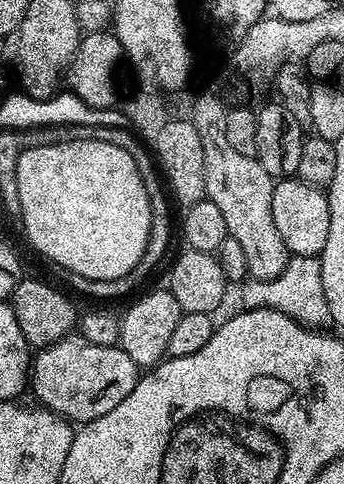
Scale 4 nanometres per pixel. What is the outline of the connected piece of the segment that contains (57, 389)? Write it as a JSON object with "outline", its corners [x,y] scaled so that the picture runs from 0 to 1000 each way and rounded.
{"outline":[[[212,690],[183,694],[169,707],[102,729],[87,752],[87,802],[90,808],[105,808],[105,818],[116,824],[108,829],[142,851],[183,860],[201,872],[253,872],[297,864],[297,855],[320,855],[320,847],[331,847],[331,839],[343,839],[343,831],[355,831],[355,822],[366,822],[378,806],[390,806],[410,775],[410,762],[378,748],[378,731],[366,731],[343,715],[273,715],[273,707],[256,707],[244,694]]]}

